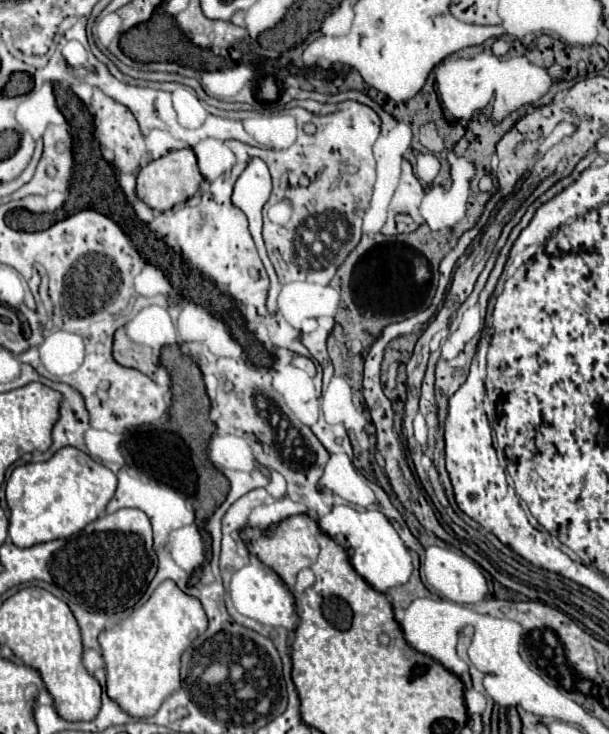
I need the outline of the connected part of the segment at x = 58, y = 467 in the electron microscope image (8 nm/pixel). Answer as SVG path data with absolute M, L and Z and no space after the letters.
M66 446L48 462L18 466L8 484L6 500L10 508L10 540L20 546L36 546L56 538L68 538L96 520L116 492L116 474L92 460L78 448Z

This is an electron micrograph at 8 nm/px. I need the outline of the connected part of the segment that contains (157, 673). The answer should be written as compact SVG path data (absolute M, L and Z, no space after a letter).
M162 582L144 606L100 634L108 672L108 696L134 718L154 716L160 704L180 688L180 656L208 628L198 598L182 592L176 582Z

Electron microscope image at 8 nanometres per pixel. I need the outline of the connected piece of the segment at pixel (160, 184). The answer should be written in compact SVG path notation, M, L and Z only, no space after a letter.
M182 148L182 150L172 150L166 156L146 164L138 174L136 190L138 190L140 200L146 202L148 206L152 206L152 210L168 210L172 206L196 196L202 182L204 182L204 176L198 170L198 160L196 160L194 150Z

